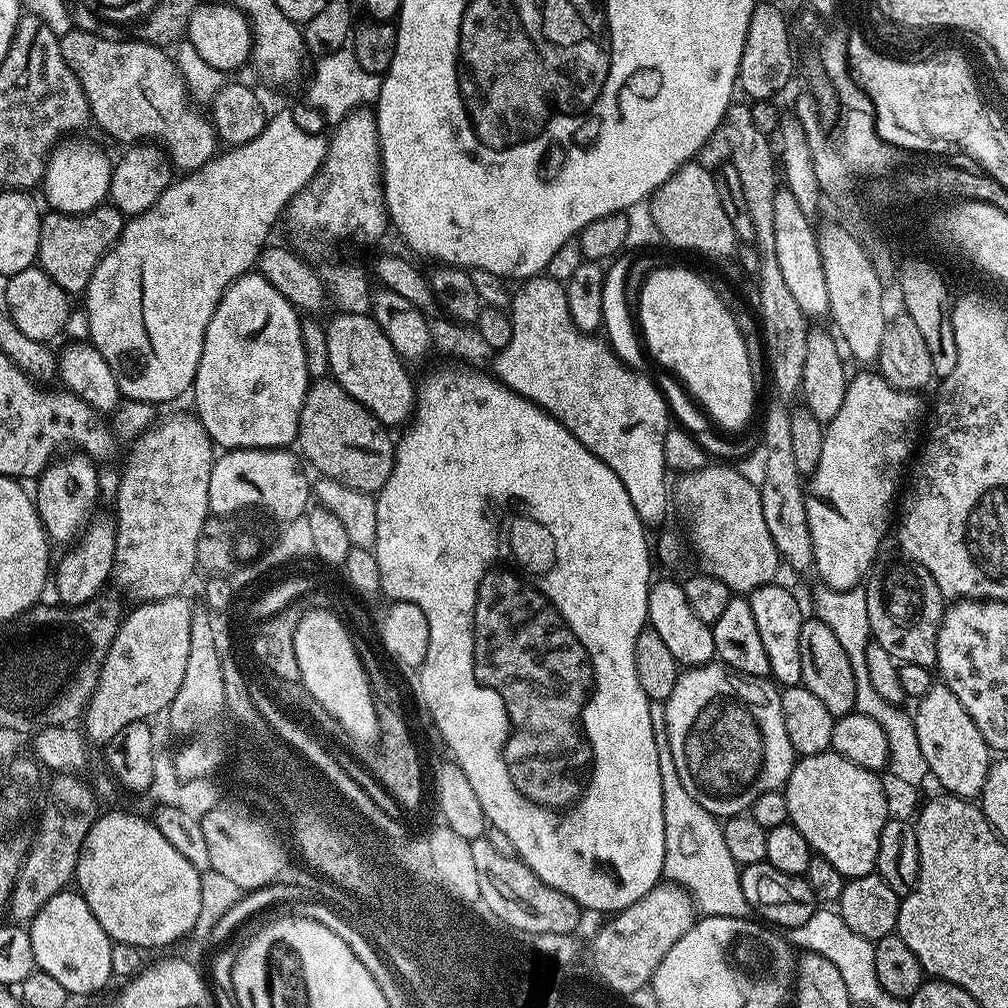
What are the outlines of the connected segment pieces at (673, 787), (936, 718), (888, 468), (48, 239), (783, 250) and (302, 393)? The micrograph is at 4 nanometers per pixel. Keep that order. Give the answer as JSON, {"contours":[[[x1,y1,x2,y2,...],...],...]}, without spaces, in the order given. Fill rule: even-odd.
{"contours":[[[650,703,650,722,654,729,654,742,658,746,658,770,662,774,662,806,664,807,664,875,665,881,683,890,690,897,697,913,704,916,747,917,750,909,746,894,740,885,741,869,730,858,721,821,686,791,682,778,678,778,678,766,674,766,674,754,670,754,670,734,666,730,666,710,663,703]],[[936,682,915,707,918,742,922,746,922,755,926,757,931,779,936,779,945,793,961,798,979,797,986,782,990,749,974,718,966,714,966,706,958,702,958,694,951,692,947,684]],[[860,370,848,382,846,398,842,410,834,419,827,421,822,442,822,462,810,478,810,495,807,497,808,529,812,534,815,548,815,571,820,571,822,579,832,590,847,590,857,587,869,575,868,567,884,540,888,528,888,511,900,484,900,471,912,452,912,443,920,432,920,396,891,388,887,380,879,374]],[[105,202,99,208,81,216,71,216,51,210,43,213,38,238,38,264,50,278,69,294,83,293,87,289,98,262,120,239,126,223,124,213]],[[787,190,777,191,774,198,774,250,778,258,778,270,786,278,786,286,805,316,829,315,828,294,826,292,826,274,822,270,822,258,818,254,816,228,813,221,802,214,794,194]],[[245,274,238,277,232,285,224,292,224,296,218,302,218,306,212,312,210,322,206,326,206,334,204,335,204,345,202,346,202,354,198,362,198,370,196,371,196,382,194,385,194,393,196,392,196,412,200,424,208,431,209,436,217,445,221,444,221,449,231,450,234,448,279,448,281,450,289,447,288,443,295,441,300,435,300,415,302,414,302,406,304,399,308,393,308,385,310,377,306,370,306,354,302,346,302,334,300,333,301,317,298,315,297,309,293,308,292,303,288,301,282,294,278,294,278,290,274,290,274,286,270,286,270,282,264,276,259,274]]]}

